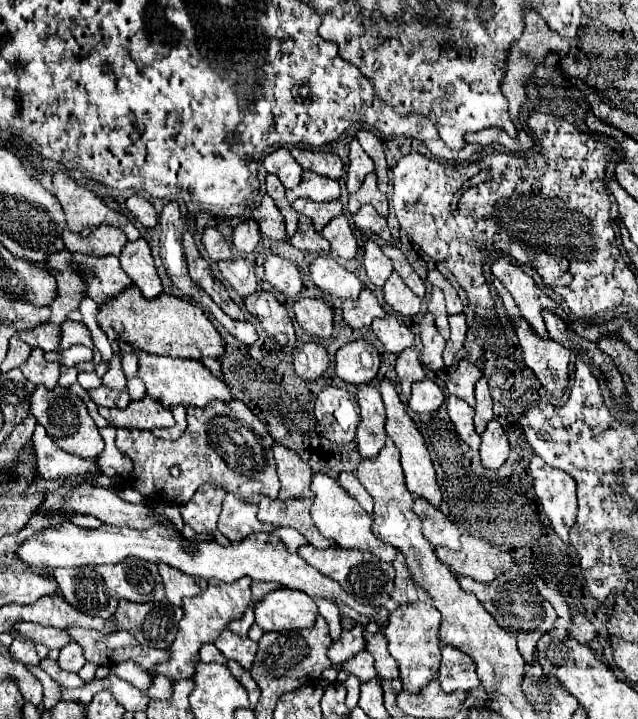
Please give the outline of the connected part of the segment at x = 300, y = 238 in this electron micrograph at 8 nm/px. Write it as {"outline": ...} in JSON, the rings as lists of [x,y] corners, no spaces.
{"outline":[[[300,216],[298,230],[292,236],[290,244],[304,252],[330,252],[328,242],[324,242],[324,238],[312,228],[312,222],[308,220],[308,216]]]}

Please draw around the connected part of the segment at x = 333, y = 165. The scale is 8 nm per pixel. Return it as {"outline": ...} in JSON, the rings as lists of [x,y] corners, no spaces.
{"outline":[[[292,148],[294,160],[304,168],[312,170],[324,178],[342,178],[342,160],[332,154],[332,152],[322,152],[322,150],[304,150],[304,148]]]}

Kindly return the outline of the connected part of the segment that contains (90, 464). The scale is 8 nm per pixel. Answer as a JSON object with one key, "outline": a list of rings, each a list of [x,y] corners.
{"outline":[[[40,424],[36,426],[36,432],[32,436],[36,460],[38,460],[38,472],[44,480],[60,480],[64,476],[82,476],[84,480],[92,482],[98,476],[96,462],[84,460],[76,454],[64,452],[60,446],[54,444],[54,440],[48,440],[48,434]]]}

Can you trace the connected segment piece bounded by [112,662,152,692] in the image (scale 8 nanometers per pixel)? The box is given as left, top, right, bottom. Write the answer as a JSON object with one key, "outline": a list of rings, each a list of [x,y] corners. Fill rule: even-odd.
{"outline":[[[118,662],[118,664],[112,668],[112,672],[114,672],[116,676],[128,680],[132,686],[140,688],[142,692],[144,692],[148,686],[152,686],[152,676],[150,676],[142,666],[138,666],[138,664],[134,664],[134,662]]]}

